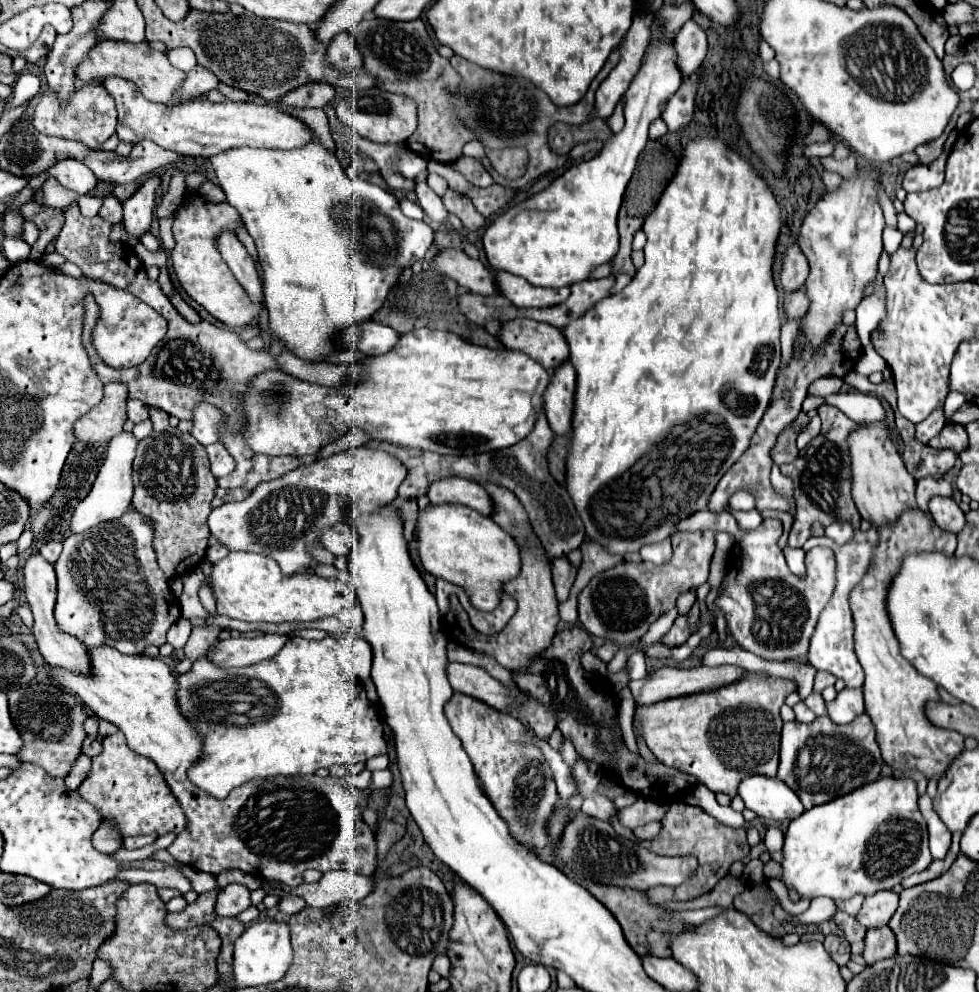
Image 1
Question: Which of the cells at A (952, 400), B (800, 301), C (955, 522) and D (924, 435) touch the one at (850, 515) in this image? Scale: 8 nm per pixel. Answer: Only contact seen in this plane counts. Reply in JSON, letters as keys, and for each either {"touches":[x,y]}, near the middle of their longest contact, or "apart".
{"A":"apart","B":"apart","C":"apart","D":"apart"}

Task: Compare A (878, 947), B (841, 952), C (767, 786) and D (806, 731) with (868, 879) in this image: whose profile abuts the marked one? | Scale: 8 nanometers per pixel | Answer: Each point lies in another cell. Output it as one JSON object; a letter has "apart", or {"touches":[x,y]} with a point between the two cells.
{"A":"apart","B":"apart","C":{"touches":[797,816]},"D":{"touches":[845,794]}}

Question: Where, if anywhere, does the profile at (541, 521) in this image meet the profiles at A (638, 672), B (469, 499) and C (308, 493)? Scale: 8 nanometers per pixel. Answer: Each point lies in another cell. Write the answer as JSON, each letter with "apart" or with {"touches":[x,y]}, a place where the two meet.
{"A":"apart","B":{"touches":[453,476]},"C":{"touches":[401,461]}}

